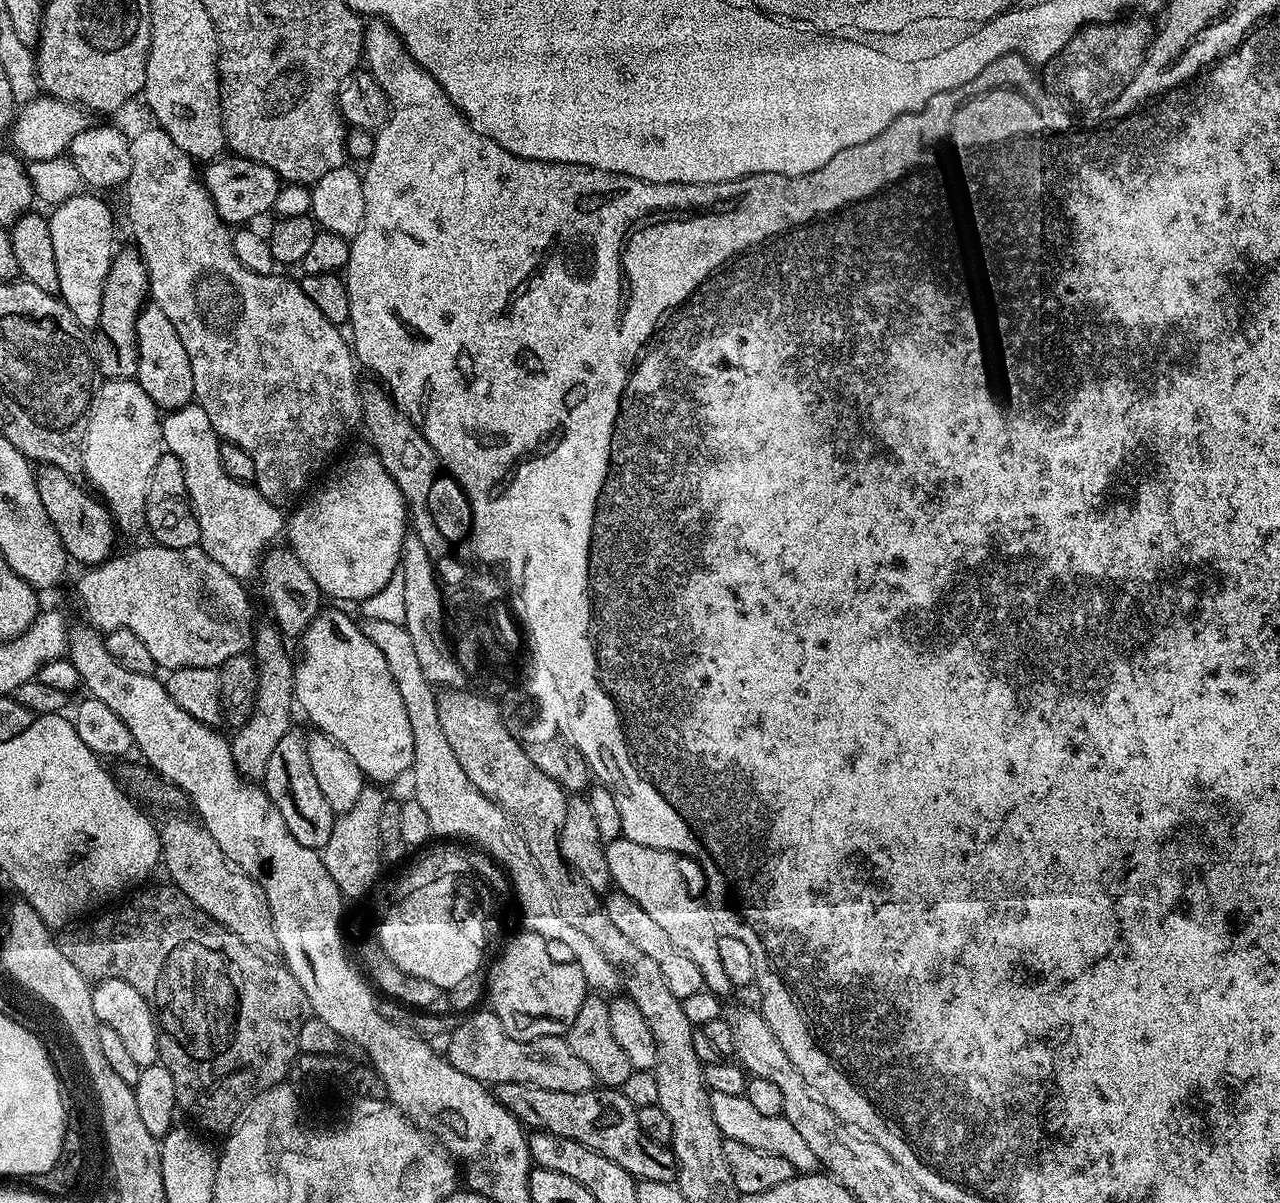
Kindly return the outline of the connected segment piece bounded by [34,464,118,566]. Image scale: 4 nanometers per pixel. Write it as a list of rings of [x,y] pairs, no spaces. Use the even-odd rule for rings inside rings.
[[[41,464],[35,469],[34,475],[43,509],[58,532],[67,555],[83,566],[95,566],[109,559],[114,552],[112,547],[116,544],[118,530],[103,503],[87,487],[79,488],[76,485],[79,483],[70,474],[58,470],[58,466]]]

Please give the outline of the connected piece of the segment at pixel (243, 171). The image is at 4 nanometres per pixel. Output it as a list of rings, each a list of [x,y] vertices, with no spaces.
[[[225,154],[202,168],[204,189],[210,194],[214,206],[224,223],[229,226],[248,226],[259,216],[269,215],[282,187],[280,176],[262,162],[247,160],[244,156]]]

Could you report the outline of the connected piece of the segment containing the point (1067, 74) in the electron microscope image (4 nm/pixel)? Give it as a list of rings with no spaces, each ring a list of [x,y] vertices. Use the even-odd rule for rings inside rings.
[[[1139,15],[1117,18],[1109,23],[1085,24],[1062,50],[1043,65],[1044,87],[1053,97],[1065,96],[1080,108],[1103,110],[1117,100],[1125,82],[1133,80],[1142,66],[1154,39],[1154,24],[1151,19]],[[1144,19],[1144,20],[1139,20]]]

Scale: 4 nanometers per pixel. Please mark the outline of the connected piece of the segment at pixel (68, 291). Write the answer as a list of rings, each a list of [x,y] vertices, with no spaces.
[[[79,194],[66,198],[51,209],[48,216],[50,238],[54,241],[54,262],[58,266],[59,297],[70,310],[81,329],[95,329],[98,314],[102,314],[102,290],[106,282],[106,274],[112,265],[114,247],[112,248],[112,216],[108,213],[108,204],[100,194]]]

